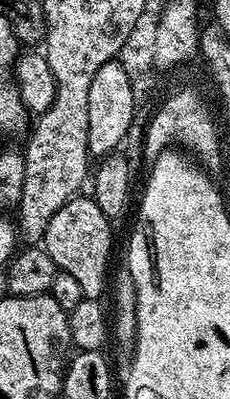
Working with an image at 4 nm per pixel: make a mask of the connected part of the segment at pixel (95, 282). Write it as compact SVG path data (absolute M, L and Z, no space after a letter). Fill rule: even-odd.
M77 197L66 201L46 229L42 246L54 257L57 271L70 273L78 280L78 286L86 299L100 299L104 282L108 279L108 262L112 259L112 223L110 215L99 209L92 197Z

